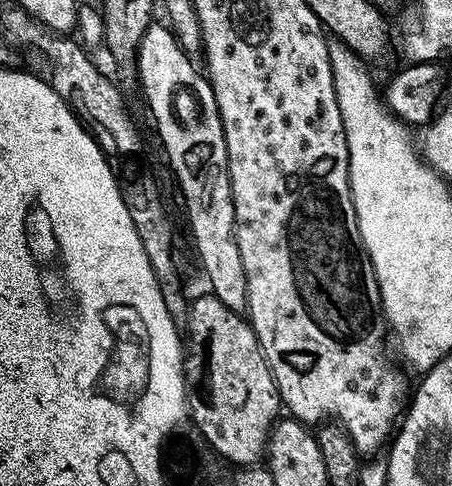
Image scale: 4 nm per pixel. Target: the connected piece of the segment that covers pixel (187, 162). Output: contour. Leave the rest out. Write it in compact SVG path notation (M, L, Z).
M152 23L143 36L137 54L139 63L138 88L143 88L143 97L151 108L155 120L155 133L167 152L167 161L179 180L183 192L183 205L187 208L187 221L191 224L191 237L195 240L195 253L203 264L203 273L211 284L210 296L221 299L225 307L234 313L247 313L247 280L245 263L241 263L241 251L237 251L235 238L235 212L233 211L233 191L227 170L227 144L223 134L221 115L217 99L213 95L211 82L202 72L195 70L195 61L179 45L174 33L166 24Z

